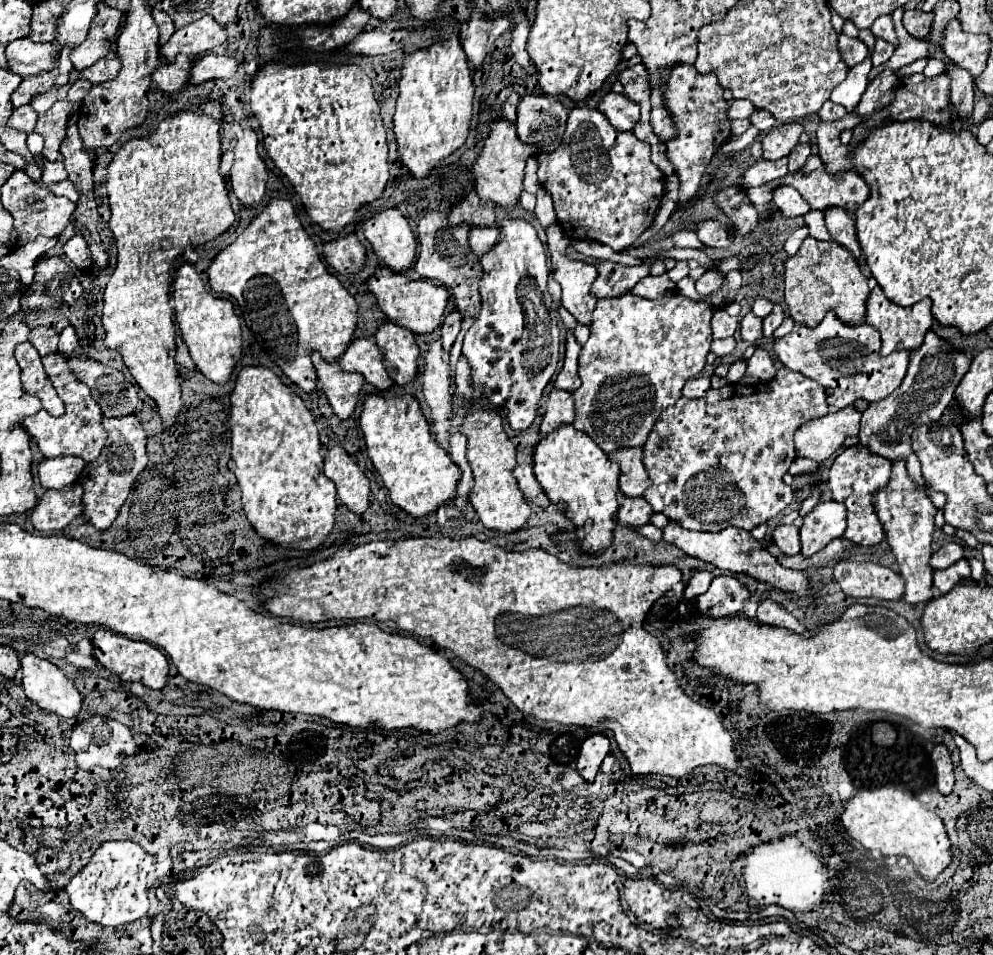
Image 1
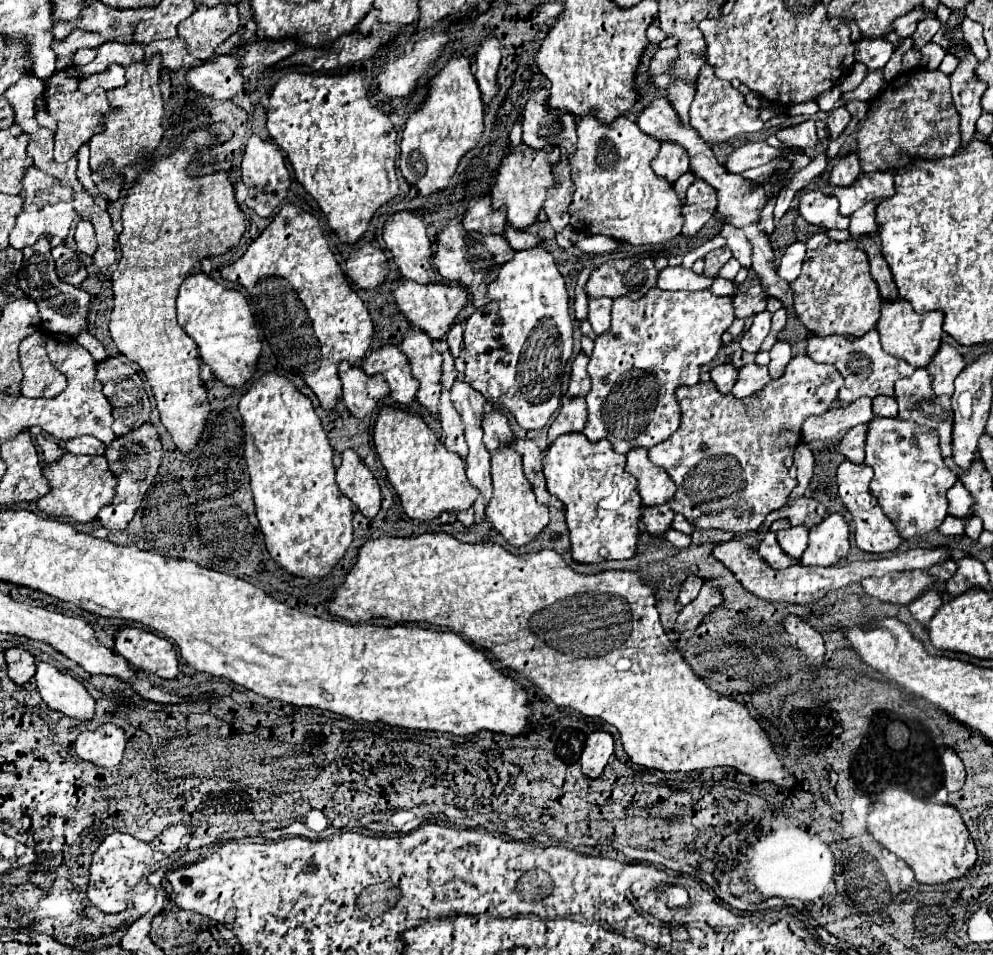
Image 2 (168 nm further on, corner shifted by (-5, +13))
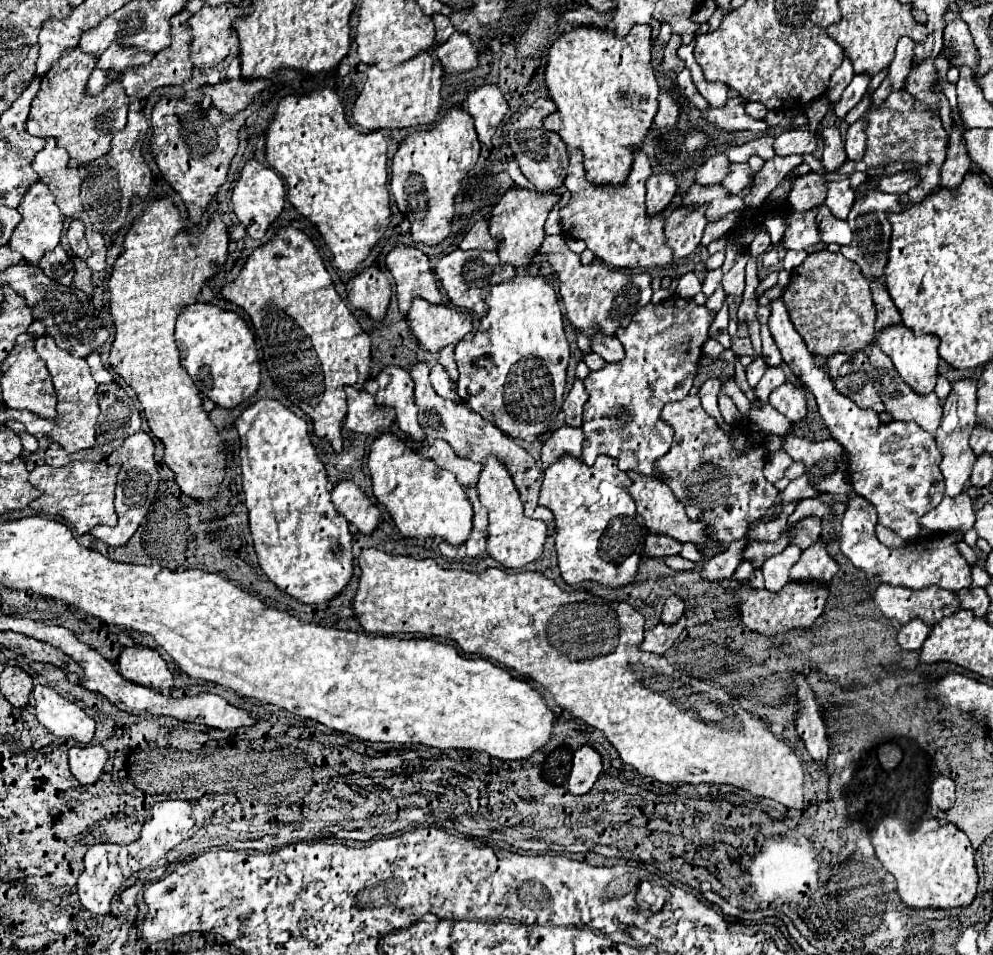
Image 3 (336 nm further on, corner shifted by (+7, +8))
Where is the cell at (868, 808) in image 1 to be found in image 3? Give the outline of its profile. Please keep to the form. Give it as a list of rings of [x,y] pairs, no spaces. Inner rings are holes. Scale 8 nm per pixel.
[[[883,817],[871,831],[871,843],[879,863],[895,877],[901,901],[909,907],[957,907],[969,905],[977,893],[977,871],[973,863],[973,847],[967,835],[953,823],[941,823],[937,819],[923,819],[917,829],[909,829],[899,817]]]

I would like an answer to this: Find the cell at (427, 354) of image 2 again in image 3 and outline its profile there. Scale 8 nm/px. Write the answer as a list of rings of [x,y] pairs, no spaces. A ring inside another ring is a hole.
[[[417,361],[409,369],[409,375],[413,377],[413,383],[415,383],[415,405],[419,409],[419,423],[427,435],[427,441],[431,443],[435,439],[445,439],[455,451],[459,451],[461,457],[469,457],[475,463],[483,463],[491,453],[497,455],[499,461],[505,463],[505,467],[509,469],[509,473],[515,481],[515,487],[521,493],[521,499],[525,505],[525,515],[541,519],[545,523],[553,521],[553,513],[549,509],[537,505],[539,489],[541,489],[541,481],[543,481],[541,463],[537,463],[521,445],[517,445],[511,437],[507,437],[491,421],[481,419],[477,413],[473,413],[467,405],[455,403],[451,399],[441,399],[429,383],[429,371],[431,371],[431,365],[425,361]]]

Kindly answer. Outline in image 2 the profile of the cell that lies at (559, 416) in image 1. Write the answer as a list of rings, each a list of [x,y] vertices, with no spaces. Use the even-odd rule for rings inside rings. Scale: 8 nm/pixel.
[[[563,398],[559,416],[549,428],[549,440],[555,440],[563,434],[583,432],[587,426],[587,404],[585,398]]]

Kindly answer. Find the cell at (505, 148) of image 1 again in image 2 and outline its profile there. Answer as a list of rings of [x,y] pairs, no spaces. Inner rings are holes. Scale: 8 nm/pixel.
[[[519,146],[519,148],[509,148],[509,156],[503,158],[499,172],[497,172],[497,184],[493,188],[493,208],[495,210],[505,210],[507,222],[513,228],[527,230],[537,222],[539,210],[543,208],[543,202],[547,198],[547,190],[553,188],[557,182],[551,172],[551,162],[547,160],[545,152],[533,152],[529,146]]]

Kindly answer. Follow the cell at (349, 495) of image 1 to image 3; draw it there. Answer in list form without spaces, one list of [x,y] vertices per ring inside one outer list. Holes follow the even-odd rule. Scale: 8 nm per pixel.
[[[339,481],[331,489],[331,501],[339,513],[361,533],[371,533],[379,521],[379,509],[353,481]]]

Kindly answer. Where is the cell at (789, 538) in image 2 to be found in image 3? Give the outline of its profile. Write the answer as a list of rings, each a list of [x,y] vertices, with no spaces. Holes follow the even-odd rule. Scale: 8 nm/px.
[[[787,545],[781,553],[769,557],[763,563],[763,575],[765,575],[765,587],[771,591],[779,591],[789,581],[789,569],[799,559],[801,549],[795,545]]]

